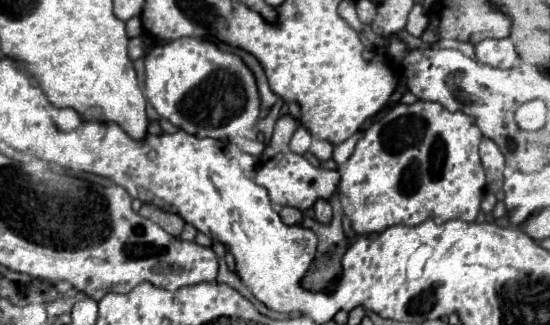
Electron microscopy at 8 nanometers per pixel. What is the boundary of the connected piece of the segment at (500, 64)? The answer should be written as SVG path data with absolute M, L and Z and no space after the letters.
M510 38L502 40L482 40L474 46L476 58L482 64L494 66L494 68L512 68L518 64L518 54L510 42Z

